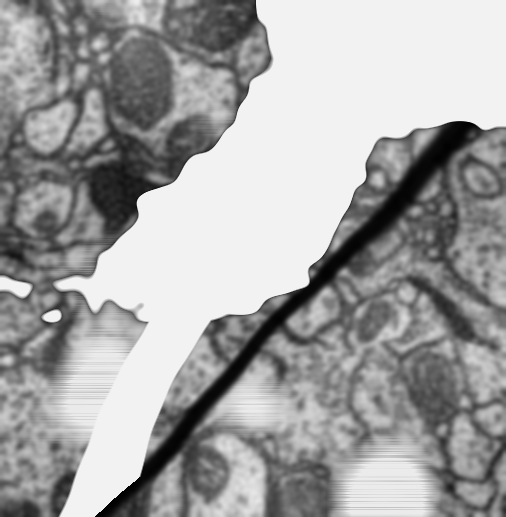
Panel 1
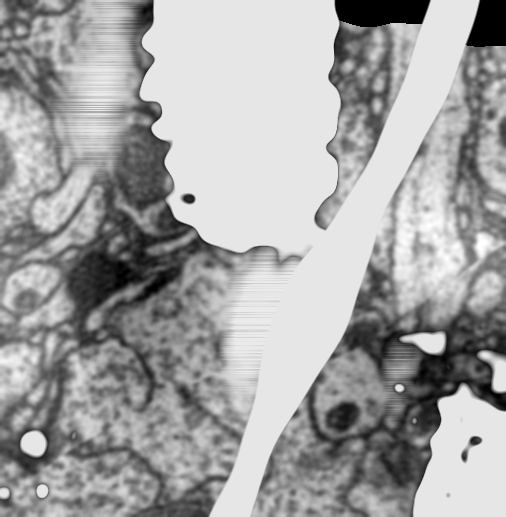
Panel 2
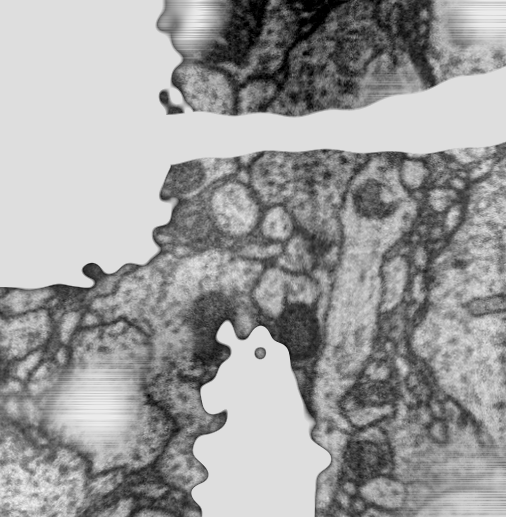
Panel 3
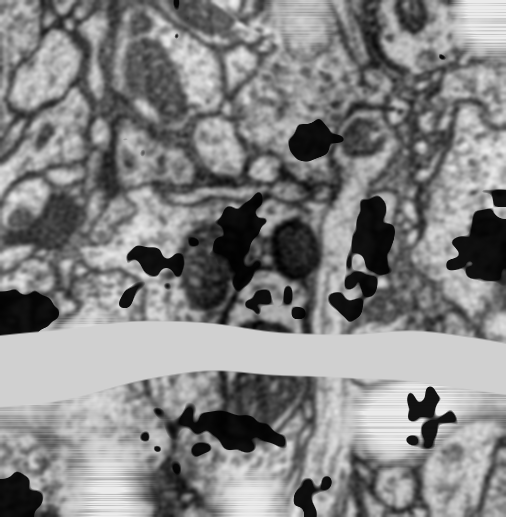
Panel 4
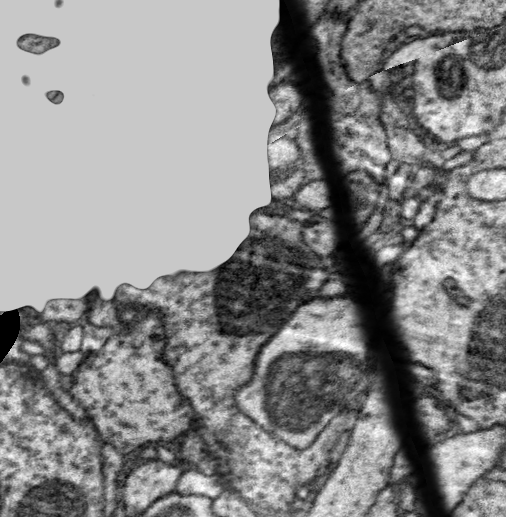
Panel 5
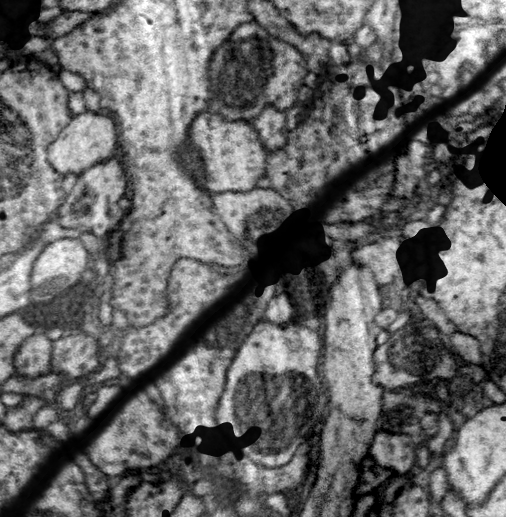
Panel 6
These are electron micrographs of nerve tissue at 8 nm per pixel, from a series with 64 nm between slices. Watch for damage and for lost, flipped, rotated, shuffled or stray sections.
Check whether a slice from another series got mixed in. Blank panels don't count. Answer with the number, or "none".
none

